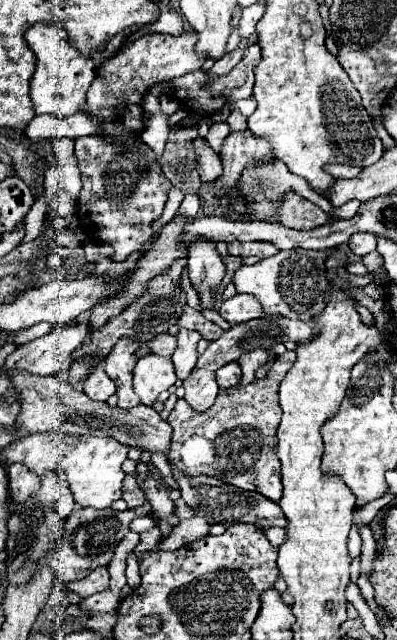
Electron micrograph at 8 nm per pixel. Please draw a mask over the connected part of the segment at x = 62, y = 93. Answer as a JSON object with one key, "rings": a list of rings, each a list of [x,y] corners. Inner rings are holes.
{"rings":[[[55,22],[31,26],[25,34],[25,40],[37,58],[37,70],[31,80],[31,102],[35,114],[53,114],[67,118],[83,112],[81,104],[85,104],[85,94],[95,80],[93,60],[89,56],[81,56],[75,48],[71,48],[67,34]]]}

